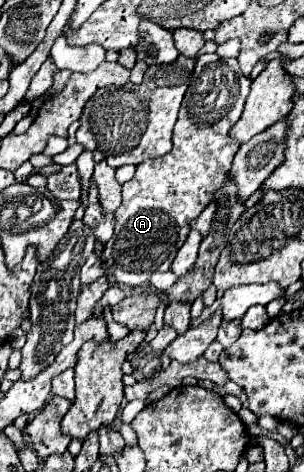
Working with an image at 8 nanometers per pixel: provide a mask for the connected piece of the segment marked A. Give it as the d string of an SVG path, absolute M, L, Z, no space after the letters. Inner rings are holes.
M201 54L195 60L191 84L185 92L179 118L173 128L173 150L161 158L145 160L137 166L135 176L123 184L123 204L115 212L115 232L103 248L103 264L123 286L137 288L149 282L153 272L167 272L177 250L187 240L191 220L195 220L207 204L215 200L215 192L223 186L231 168L231 160L239 144L231 142L229 128L239 120L251 80L239 72L237 58L221 58L219 54Z

